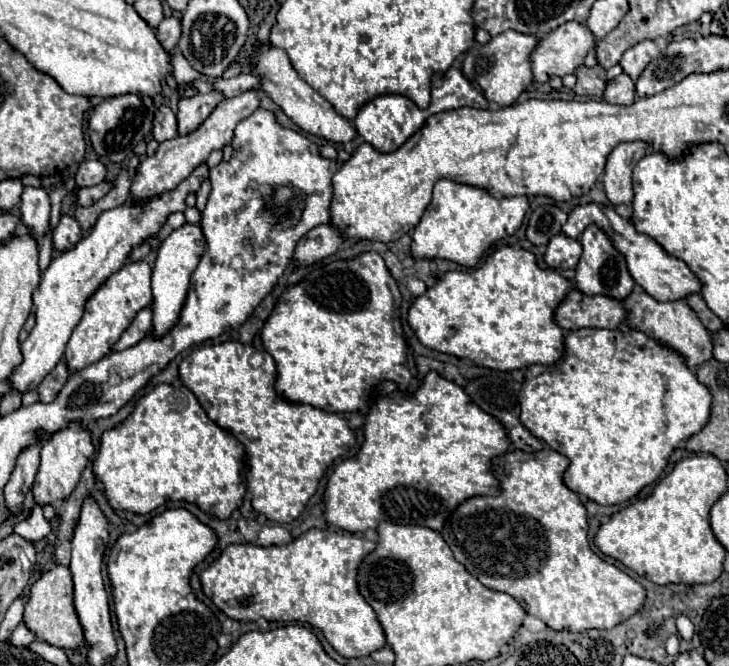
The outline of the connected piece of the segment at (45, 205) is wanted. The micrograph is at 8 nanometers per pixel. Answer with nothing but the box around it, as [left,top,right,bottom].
[20,186,50,238]

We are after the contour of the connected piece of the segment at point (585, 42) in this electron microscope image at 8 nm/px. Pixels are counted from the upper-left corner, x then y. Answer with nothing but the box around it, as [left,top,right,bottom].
[530,22,594,82]

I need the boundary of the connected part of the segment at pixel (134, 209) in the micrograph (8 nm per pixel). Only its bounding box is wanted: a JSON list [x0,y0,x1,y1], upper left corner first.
[10,164,208,394]

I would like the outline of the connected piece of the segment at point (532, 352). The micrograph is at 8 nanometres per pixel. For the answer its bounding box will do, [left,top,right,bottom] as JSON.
[408,246,570,372]

